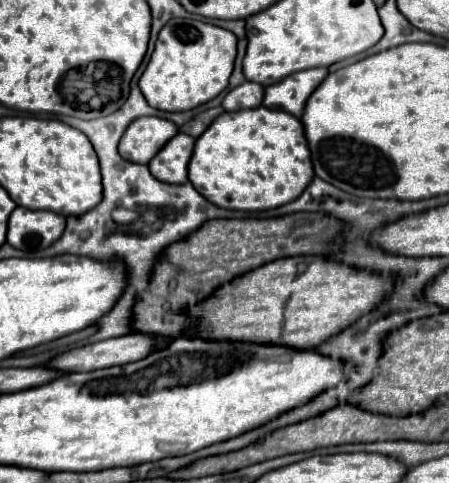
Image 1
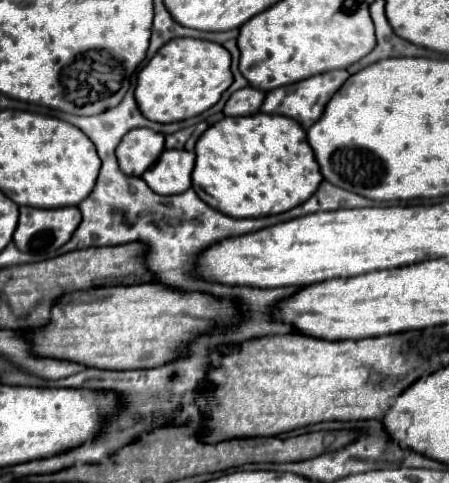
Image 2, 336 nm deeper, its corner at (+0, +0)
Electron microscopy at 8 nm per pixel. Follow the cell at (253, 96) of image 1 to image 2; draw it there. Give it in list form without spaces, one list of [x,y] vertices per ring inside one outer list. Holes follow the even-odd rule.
[[[252,86],[240,88],[226,102],[224,114],[226,116],[250,116],[250,114],[256,114],[256,112],[260,112],[262,100],[264,100],[262,90],[252,88]]]

